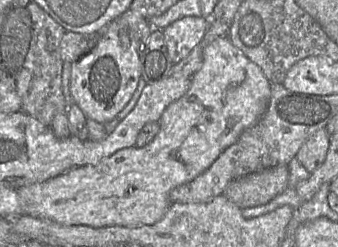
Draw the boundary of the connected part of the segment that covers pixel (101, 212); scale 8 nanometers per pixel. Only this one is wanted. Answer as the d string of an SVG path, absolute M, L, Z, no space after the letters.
M229 37L213 40L203 51L201 68L191 77L187 92L172 102L159 120L159 132L144 147L124 148L96 165L75 167L57 177L17 189L24 215L52 220L68 226L93 228L142 226L160 221L170 205L170 191L205 172L219 155L233 145L241 133L264 114L270 98L270 81L261 68L237 48Z

